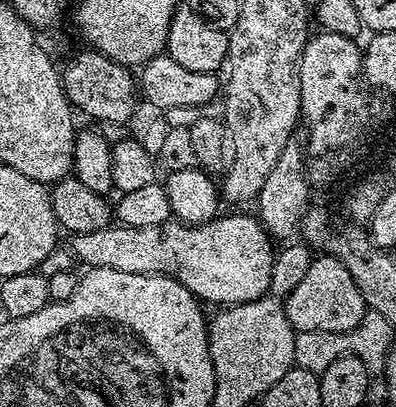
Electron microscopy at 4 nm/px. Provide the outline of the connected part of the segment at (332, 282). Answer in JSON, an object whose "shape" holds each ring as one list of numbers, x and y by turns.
{"shape":[[332,256,314,257,310,270,290,294,284,297,287,320,303,334,348,334,365,318,367,307,360,288,351,280,351,272]]}

